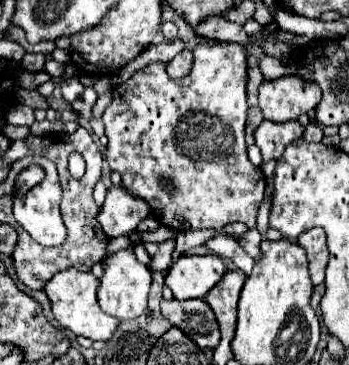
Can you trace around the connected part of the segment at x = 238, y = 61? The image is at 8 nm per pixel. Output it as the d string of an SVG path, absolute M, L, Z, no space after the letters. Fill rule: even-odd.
M197 44L193 50L195 62L193 68L189 72L189 76L181 78L181 80L173 80L169 78L165 64L163 62L155 62L149 64L147 68L135 72L127 82L115 86L113 90L113 100L107 106L107 110L103 112L103 122L105 122L105 136L109 140L107 144L107 162L111 166L111 170L117 170L121 174L121 182L129 188L129 192L137 198L143 198L149 202L153 216L167 228L175 230L175 232L187 232L187 230L203 230L203 228L223 228L225 224L231 222L243 222L249 228L255 228L257 224L257 212L259 206L265 200L265 176L261 172L261 168L253 166L247 158L247 146L245 146L245 120L247 120L247 50L241 44ZM161 180L169 180L173 184L171 190L165 190L161 186Z

